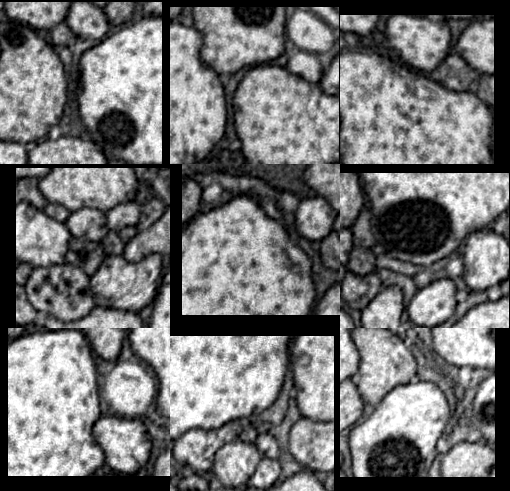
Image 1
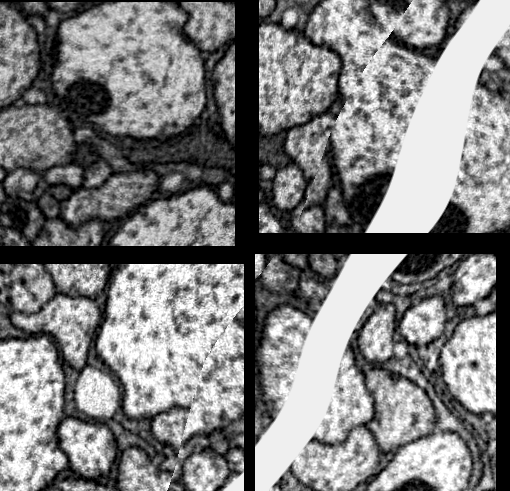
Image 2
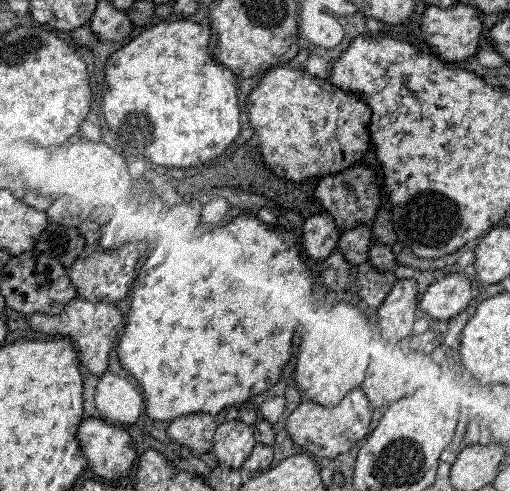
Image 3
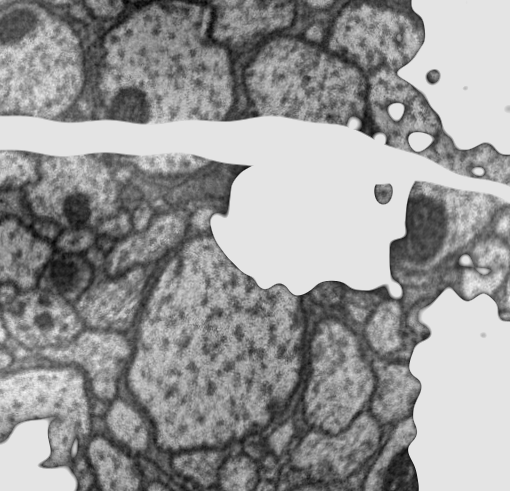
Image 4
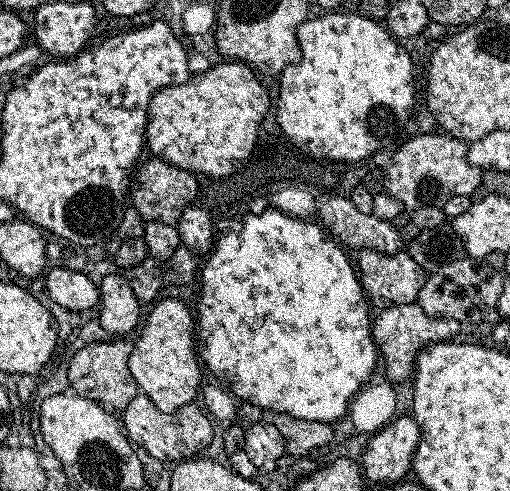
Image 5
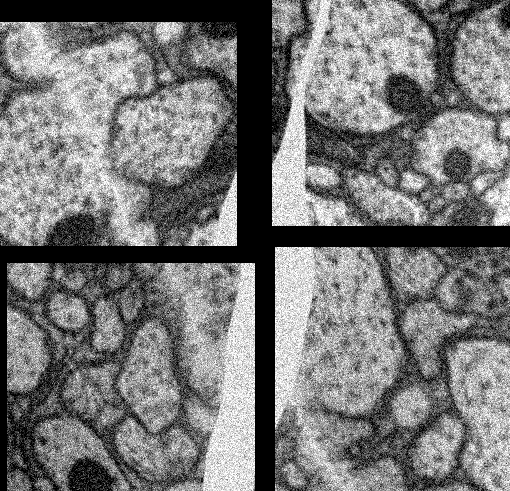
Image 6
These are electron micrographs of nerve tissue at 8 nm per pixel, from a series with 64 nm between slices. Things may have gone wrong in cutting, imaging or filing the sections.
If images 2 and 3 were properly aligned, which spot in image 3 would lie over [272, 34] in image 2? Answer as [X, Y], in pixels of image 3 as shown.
[292, 78]

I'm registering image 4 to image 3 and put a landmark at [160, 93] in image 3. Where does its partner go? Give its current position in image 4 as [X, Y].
[153, 73]

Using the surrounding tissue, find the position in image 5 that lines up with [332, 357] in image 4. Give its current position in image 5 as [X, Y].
[173, 337]

